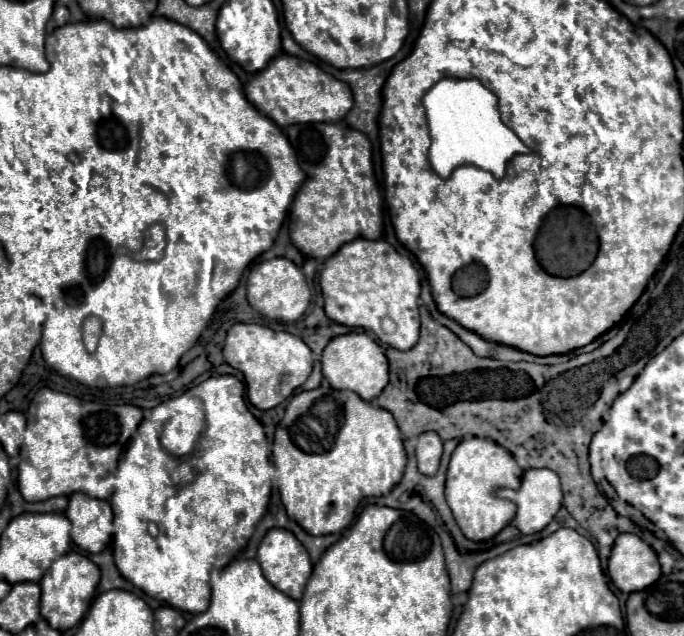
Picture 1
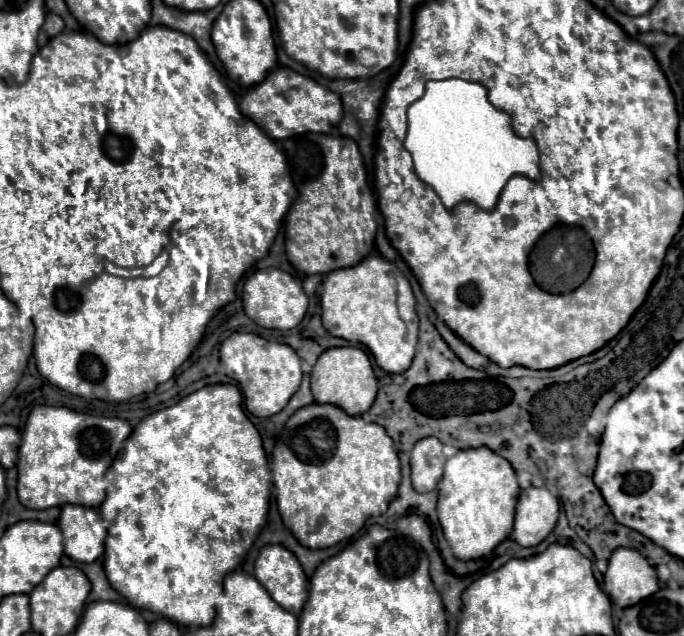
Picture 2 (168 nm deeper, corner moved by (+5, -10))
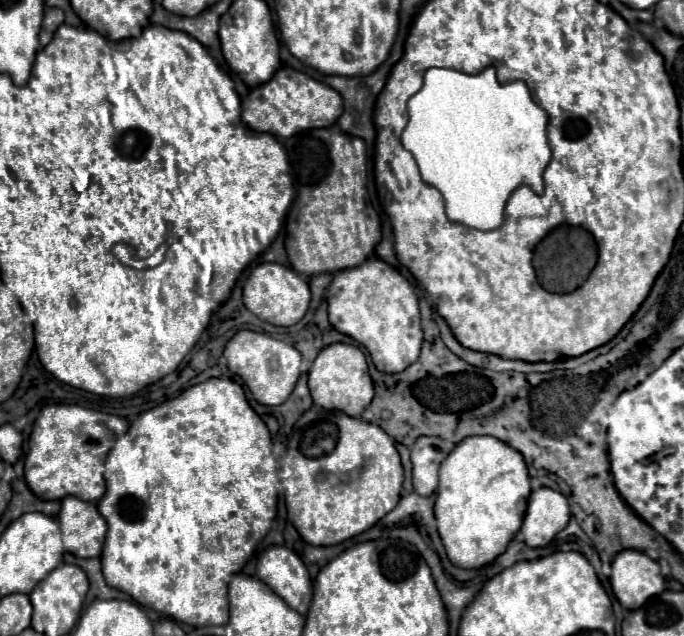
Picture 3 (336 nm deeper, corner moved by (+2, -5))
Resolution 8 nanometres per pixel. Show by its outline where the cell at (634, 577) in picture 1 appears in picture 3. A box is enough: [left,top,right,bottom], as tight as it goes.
[612,550,664,610]

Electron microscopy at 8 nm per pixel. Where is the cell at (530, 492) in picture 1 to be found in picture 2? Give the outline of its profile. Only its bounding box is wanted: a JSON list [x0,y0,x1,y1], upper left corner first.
[511,487,559,547]

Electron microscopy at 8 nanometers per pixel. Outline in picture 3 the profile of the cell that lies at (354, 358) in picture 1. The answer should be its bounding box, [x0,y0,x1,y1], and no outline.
[308,344,374,416]

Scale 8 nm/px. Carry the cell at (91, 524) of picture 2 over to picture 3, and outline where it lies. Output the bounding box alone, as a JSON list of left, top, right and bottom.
[58,496,108,558]

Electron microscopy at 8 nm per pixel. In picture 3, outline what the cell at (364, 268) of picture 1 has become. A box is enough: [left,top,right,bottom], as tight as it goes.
[326,256,422,374]

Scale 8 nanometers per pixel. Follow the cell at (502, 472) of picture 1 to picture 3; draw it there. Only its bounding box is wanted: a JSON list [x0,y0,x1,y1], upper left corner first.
[436,436,530,568]

